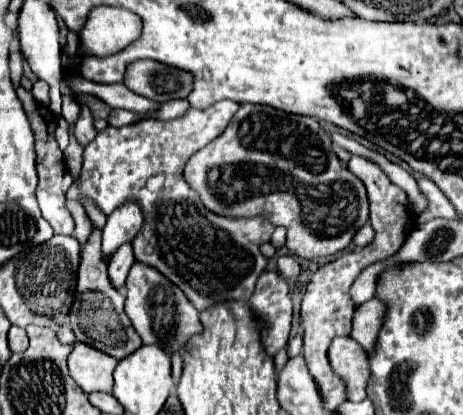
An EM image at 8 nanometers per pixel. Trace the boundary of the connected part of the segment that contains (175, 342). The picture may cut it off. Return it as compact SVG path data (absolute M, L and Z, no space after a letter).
M140 263L132 265L126 279L126 315L130 317L144 345L158 343L170 357L174 353L184 355L188 339L196 333L202 333L200 313L188 301L188 297L180 289L176 289L176 285L172 285L164 275L156 273L156 269L148 269Z

